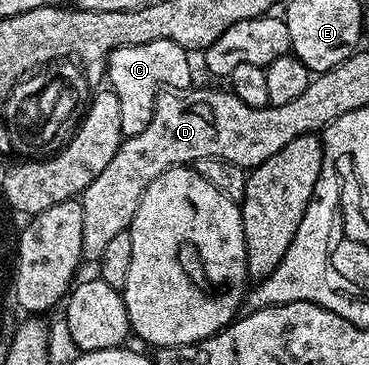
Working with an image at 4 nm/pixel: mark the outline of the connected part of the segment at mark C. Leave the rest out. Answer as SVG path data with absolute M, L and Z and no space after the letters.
M167 40L144 42L144 46L124 46L110 52L106 59L105 79L108 88L119 99L123 137L148 130L148 122L152 122L154 107L163 90L186 90L191 87L190 56L187 49Z

